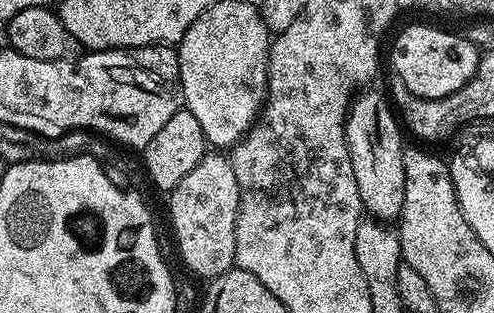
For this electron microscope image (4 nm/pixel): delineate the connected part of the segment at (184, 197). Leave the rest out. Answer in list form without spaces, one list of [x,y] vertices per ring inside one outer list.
[[[209,151],[202,161],[195,163],[173,189],[168,190],[169,221],[173,224],[173,237],[181,252],[181,261],[197,277],[212,279],[235,265],[235,223],[239,211],[239,179],[235,179],[235,167],[221,151]]]

